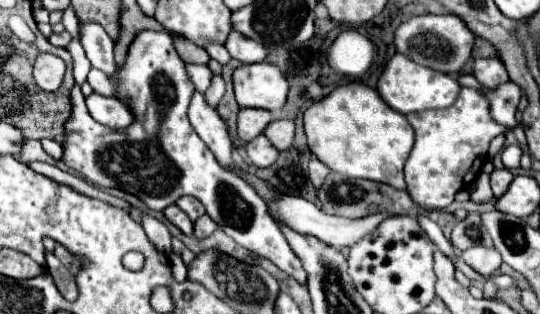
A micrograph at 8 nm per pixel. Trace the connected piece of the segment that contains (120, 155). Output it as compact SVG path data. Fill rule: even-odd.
M152 29L140 31L130 43L126 63L116 69L116 75L110 77L92 67L87 82L94 93L116 97L120 101L124 97L134 113L134 123L126 129L100 125L86 111L80 85L74 85L70 97L72 115L64 123L66 139L62 145L62 161L70 169L94 185L116 187L136 195L152 211L164 211L168 205L176 203L178 197L192 195L202 201L210 219L218 223L238 245L258 257L270 259L282 271L296 277L300 283L306 283L306 271L294 251L290 251L278 223L270 219L266 203L240 175L222 167L214 159L214 153L190 125L186 111L194 85L184 71L184 63L176 53L170 35Z

